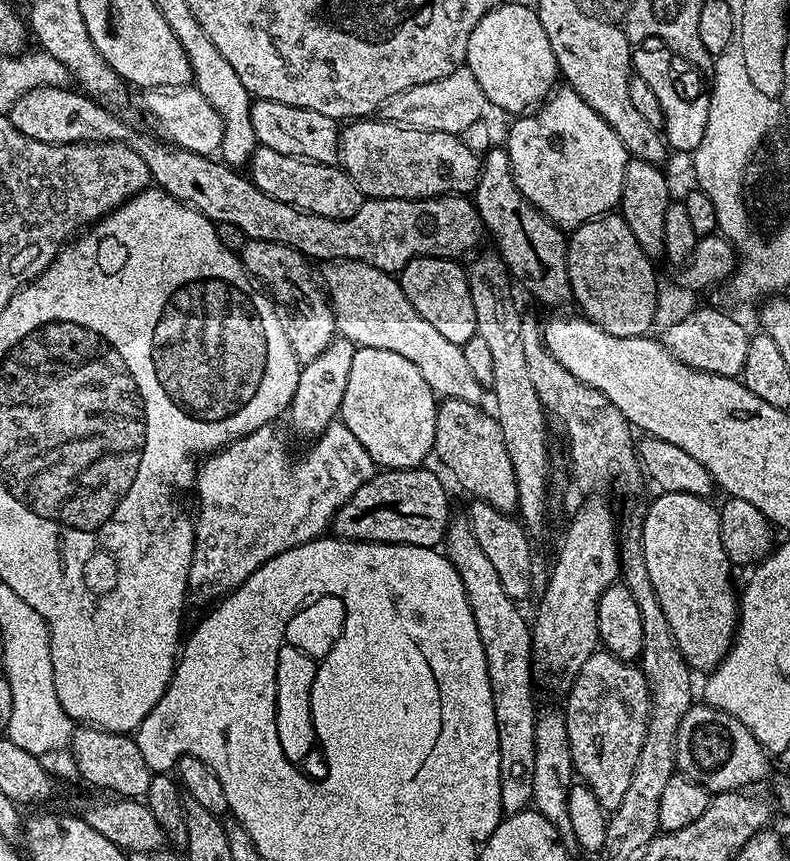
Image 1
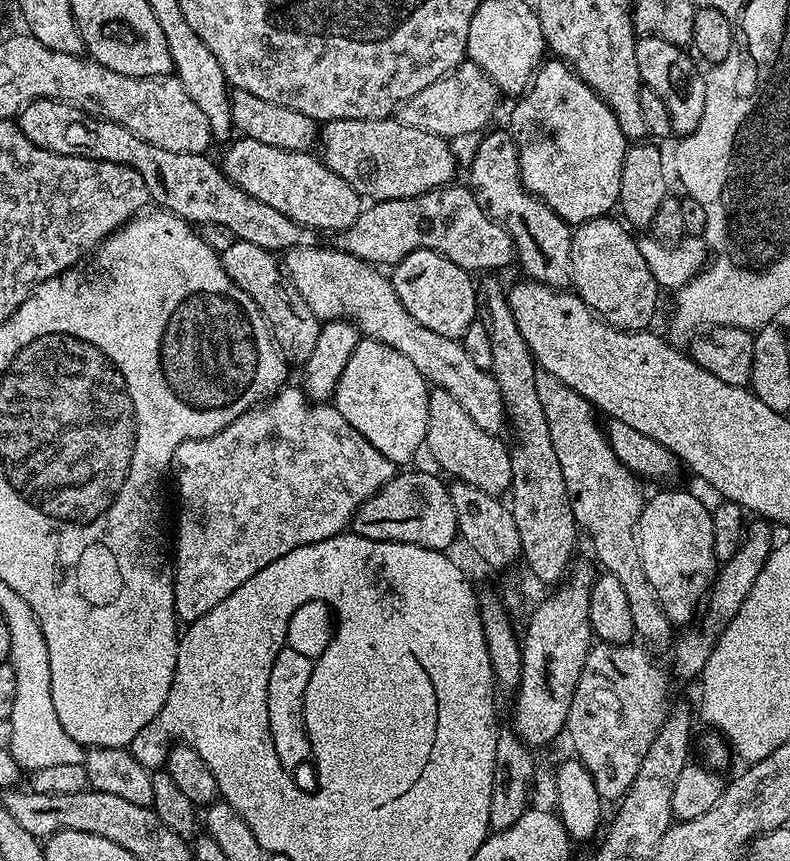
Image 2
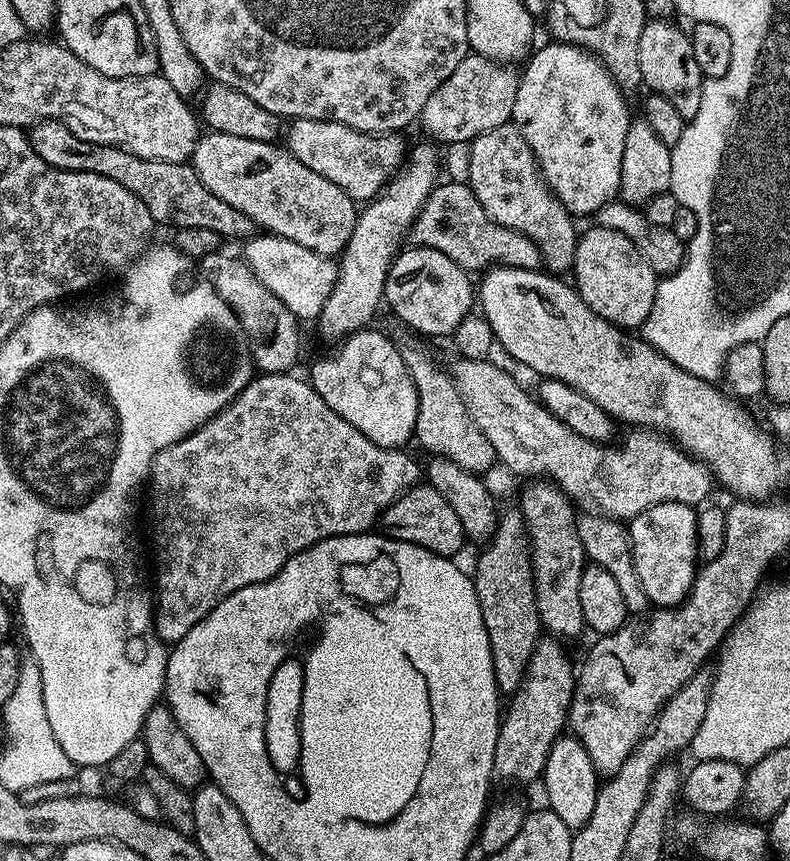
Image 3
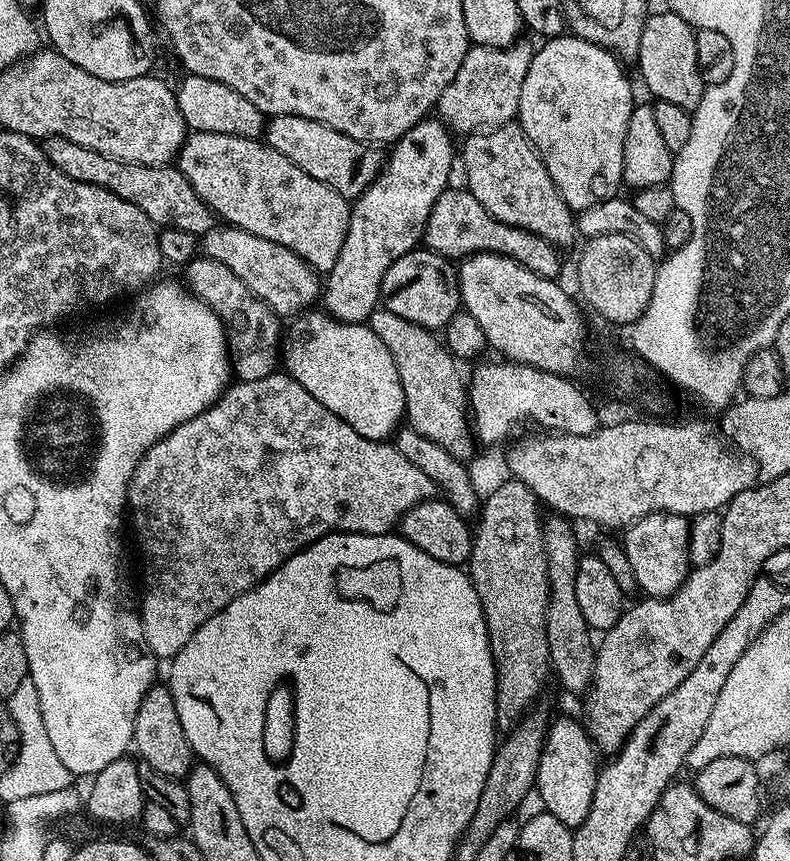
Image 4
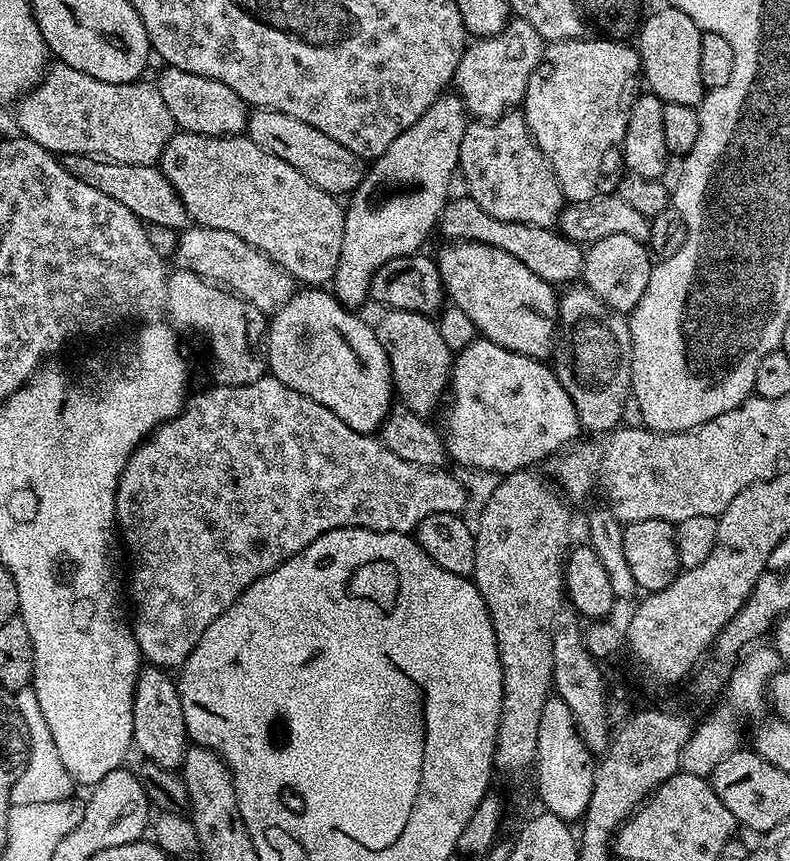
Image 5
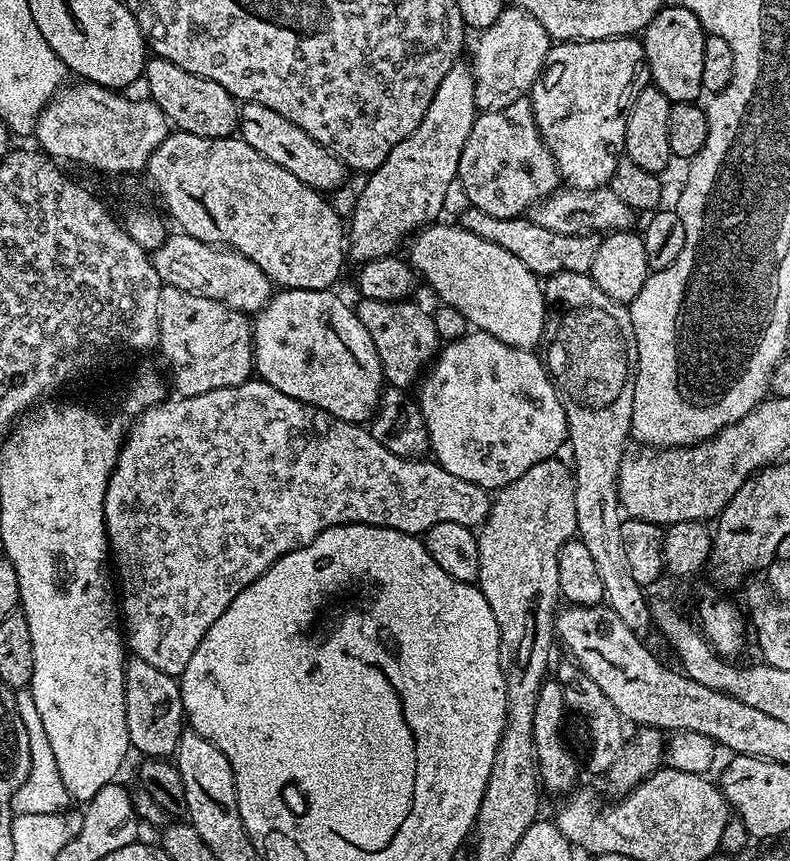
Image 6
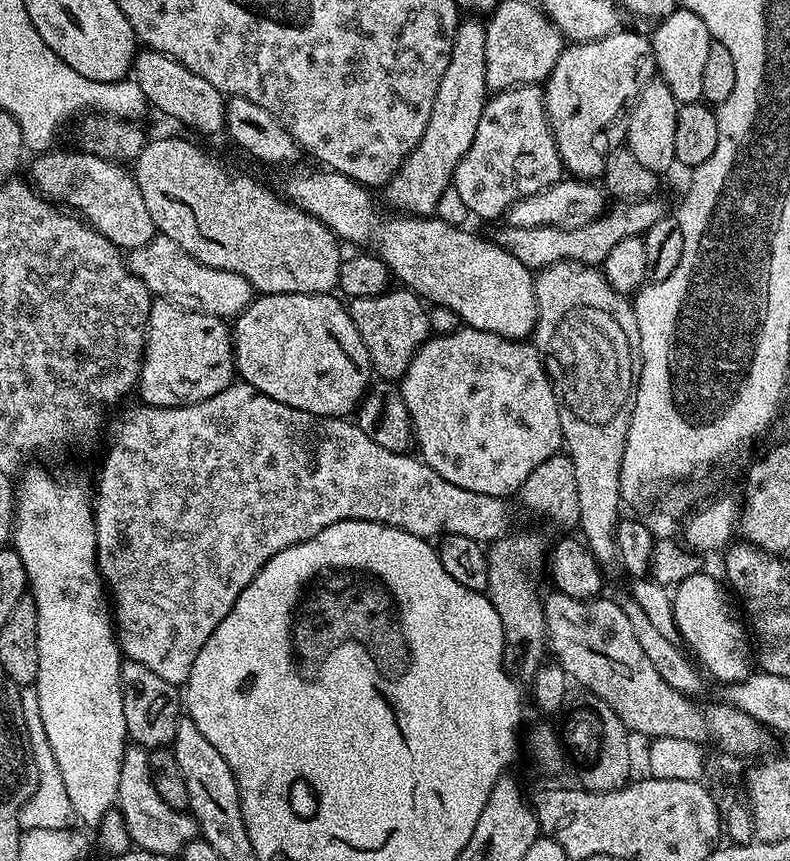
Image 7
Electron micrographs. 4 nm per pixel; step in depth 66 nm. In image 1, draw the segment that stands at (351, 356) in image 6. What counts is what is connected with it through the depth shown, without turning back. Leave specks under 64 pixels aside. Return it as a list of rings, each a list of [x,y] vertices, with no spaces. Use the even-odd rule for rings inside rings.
[[[357,347],[354,363],[350,365],[350,382],[346,382],[346,394],[342,397],[339,419],[362,442],[366,454],[376,465],[384,470],[403,470],[419,468],[425,463],[427,456],[434,452],[434,426],[436,425],[436,409],[438,396],[432,392],[422,378],[418,366],[407,358],[394,354],[391,350]]]

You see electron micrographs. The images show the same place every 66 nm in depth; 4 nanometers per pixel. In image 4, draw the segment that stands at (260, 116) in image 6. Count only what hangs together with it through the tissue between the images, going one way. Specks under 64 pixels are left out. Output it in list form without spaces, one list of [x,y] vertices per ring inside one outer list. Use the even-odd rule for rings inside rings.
[[[301,116],[271,117],[266,124],[266,143],[274,150],[278,150],[278,154],[286,154],[286,158],[290,158],[294,166],[306,170],[310,178],[318,178],[318,182],[326,182],[326,186],[338,190],[338,194],[342,194],[349,202],[355,201],[356,197],[361,196],[372,185],[382,167],[382,158],[380,160],[380,152],[376,149],[379,147],[363,140],[355,140],[322,122],[314,122]]]

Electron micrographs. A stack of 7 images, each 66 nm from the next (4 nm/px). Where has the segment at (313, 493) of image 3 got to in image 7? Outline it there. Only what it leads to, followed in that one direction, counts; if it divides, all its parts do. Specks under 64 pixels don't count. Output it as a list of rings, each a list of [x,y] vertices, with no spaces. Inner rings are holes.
[[[233,382],[226,390],[214,394],[212,398],[199,400],[196,404],[181,404],[179,408],[142,408],[132,416],[132,420],[131,424],[123,426],[119,437],[111,441],[98,472],[98,495],[94,500],[96,563],[114,601],[114,627],[121,653],[127,659],[154,670],[158,678],[166,678],[166,682],[171,684],[187,684],[194,658],[198,658],[198,650],[206,646],[206,638],[214,634],[222,618],[230,614],[238,594],[250,586],[258,570],[262,570],[262,566],[266,566],[274,554],[284,552],[295,544],[306,544],[322,530],[332,528],[334,522],[343,520],[378,522],[381,526],[400,528],[409,536],[421,538],[437,535],[441,531],[440,508],[434,500],[439,498],[440,492],[442,496],[446,486],[442,475],[415,455],[382,450],[382,446],[378,446],[378,442],[374,442],[374,438],[365,434],[359,423],[351,419],[315,416],[267,396],[253,384]]]

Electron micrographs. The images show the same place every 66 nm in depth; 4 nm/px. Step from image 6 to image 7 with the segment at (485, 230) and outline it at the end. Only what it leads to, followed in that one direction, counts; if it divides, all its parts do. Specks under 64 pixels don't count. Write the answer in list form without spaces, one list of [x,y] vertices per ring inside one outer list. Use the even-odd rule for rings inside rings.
[[[653,198],[621,203],[620,209],[613,216],[605,214],[594,222],[578,226],[574,230],[552,228],[549,224],[546,226],[508,224],[497,230],[494,243],[514,258],[518,258],[518,262],[522,262],[522,266],[526,266],[529,270],[543,270],[552,264],[565,262],[598,266],[622,238],[643,237],[644,233],[650,230],[650,226],[654,226],[654,222],[660,220],[662,209],[658,201],[659,199]]]

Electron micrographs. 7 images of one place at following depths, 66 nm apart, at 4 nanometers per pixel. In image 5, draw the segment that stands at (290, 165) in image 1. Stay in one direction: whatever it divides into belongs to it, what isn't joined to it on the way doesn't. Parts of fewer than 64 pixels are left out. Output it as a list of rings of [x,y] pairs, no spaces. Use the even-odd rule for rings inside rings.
[[[181,131],[169,140],[158,164],[168,180],[175,185],[177,192],[184,197],[184,204],[189,211],[200,215],[199,223],[203,227],[238,234],[254,248],[279,258],[301,285],[324,286],[331,281],[342,254],[344,208],[337,197],[314,186],[314,182],[294,170],[290,162],[282,162],[282,158],[270,154],[244,134],[203,136]]]

